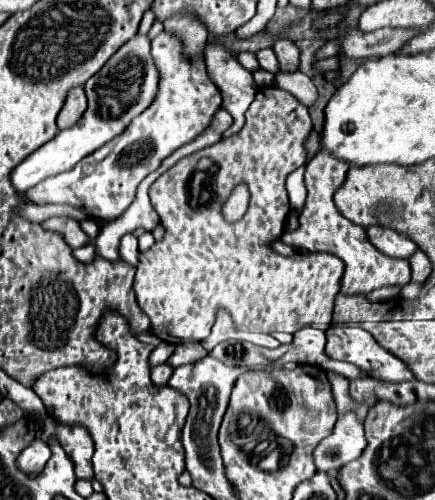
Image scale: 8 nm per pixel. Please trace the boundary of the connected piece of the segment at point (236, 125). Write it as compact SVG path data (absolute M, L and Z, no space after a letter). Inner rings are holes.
M206 45L204 61L206 61L208 77L222 93L224 99L222 107L228 113L236 113L236 121L224 133L224 137L230 137L244 125L246 107L254 99L256 87L254 87L252 73L236 61L236 53L226 51L220 45Z

